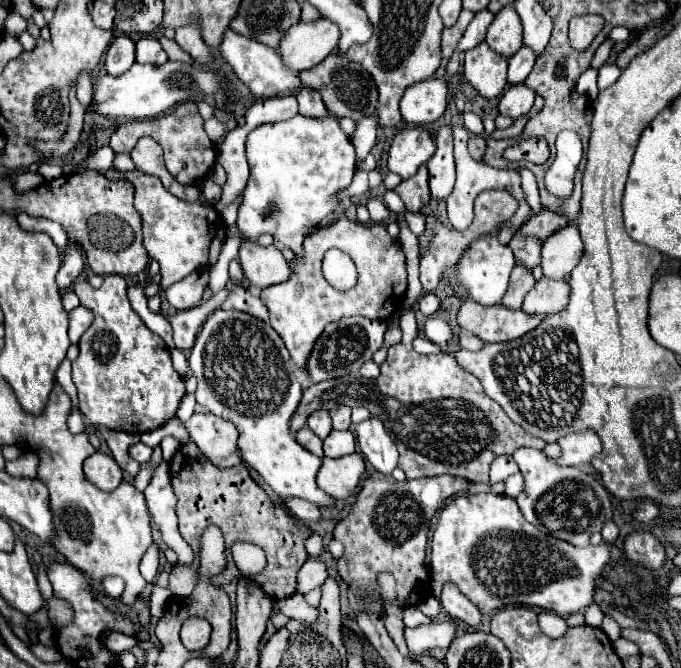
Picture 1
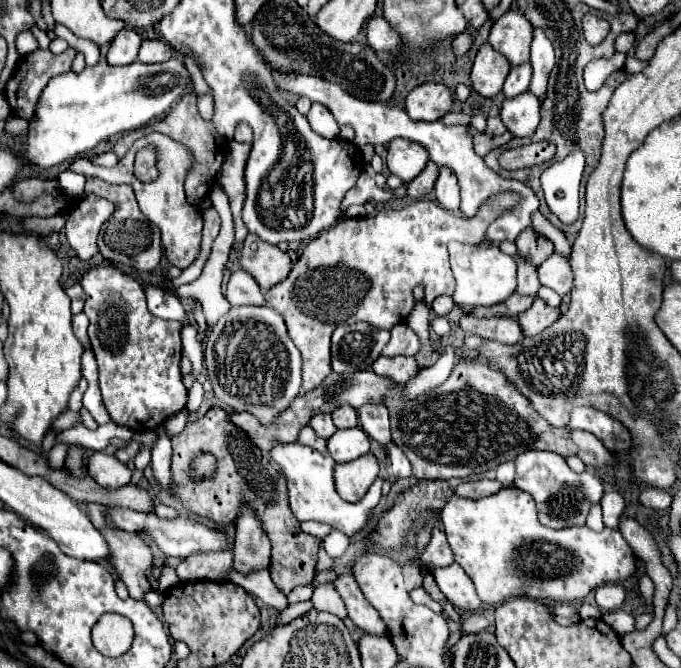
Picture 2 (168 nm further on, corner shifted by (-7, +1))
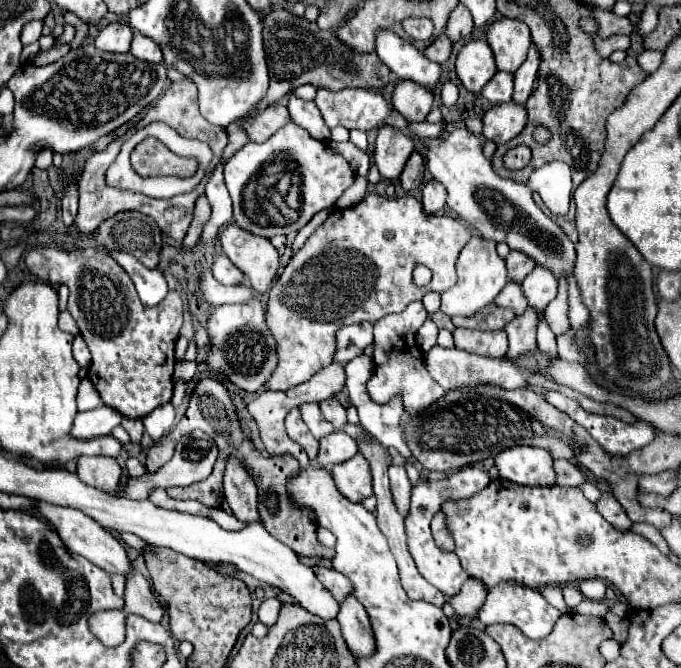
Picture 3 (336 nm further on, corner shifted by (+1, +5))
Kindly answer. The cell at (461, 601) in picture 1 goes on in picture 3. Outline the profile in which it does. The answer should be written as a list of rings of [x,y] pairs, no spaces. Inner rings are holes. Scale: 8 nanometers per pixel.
[[[406,464],[406,472],[410,482],[414,482],[414,490],[412,490],[412,498],[410,498],[410,512],[406,514],[404,526],[406,526],[406,536],[408,536],[408,550],[416,562],[418,572],[432,584],[436,586],[444,596],[454,596],[460,592],[462,584],[466,582],[466,572],[460,566],[460,560],[454,552],[442,552],[440,548],[436,548],[432,534],[430,534],[430,520],[432,516],[440,510],[440,504],[444,500],[460,500],[460,498],[470,498],[472,494],[480,492],[482,488],[488,486],[490,478],[484,470],[478,468],[462,468],[458,472],[454,472],[452,476],[444,478],[444,480],[436,480],[436,482],[422,482],[418,476],[418,470],[412,464]]]

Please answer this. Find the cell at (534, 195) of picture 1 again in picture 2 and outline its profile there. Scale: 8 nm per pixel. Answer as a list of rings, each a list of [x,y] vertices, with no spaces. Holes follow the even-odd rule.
[[[540,212],[534,216],[534,224],[546,234],[546,238],[550,239],[553,244],[555,251],[559,254],[569,258],[571,254],[571,245],[569,244],[565,234],[558,228],[554,228]]]

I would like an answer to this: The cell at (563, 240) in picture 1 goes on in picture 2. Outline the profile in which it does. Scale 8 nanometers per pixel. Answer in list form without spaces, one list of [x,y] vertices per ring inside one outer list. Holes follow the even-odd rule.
[[[552,254],[546,262],[538,266],[538,278],[542,286],[552,288],[562,298],[566,298],[572,290],[572,268],[570,262],[560,254]]]

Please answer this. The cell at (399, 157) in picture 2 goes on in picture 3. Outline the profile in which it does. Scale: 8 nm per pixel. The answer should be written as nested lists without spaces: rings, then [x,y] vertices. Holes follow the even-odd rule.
[[[394,128],[378,130],[378,138],[374,146],[374,162],[384,178],[396,180],[402,174],[412,152],[414,152],[414,144],[410,144],[406,136],[402,136],[398,130]]]

